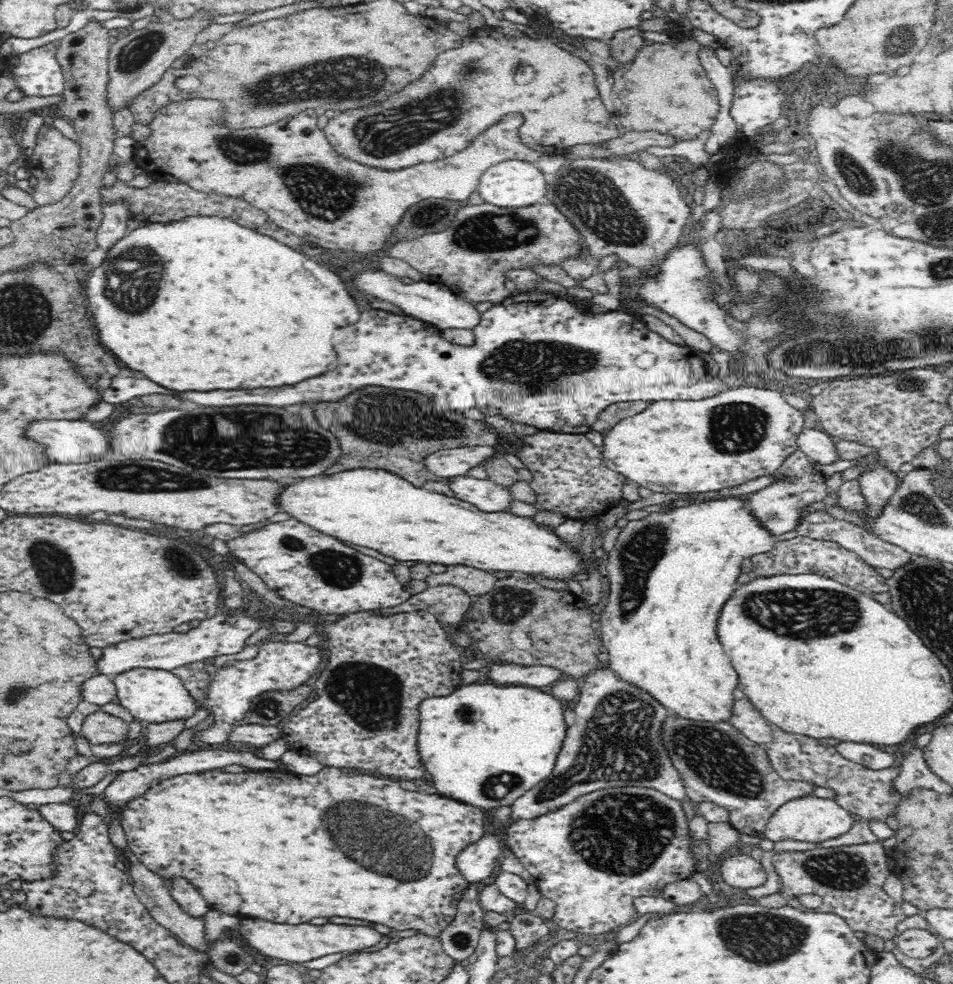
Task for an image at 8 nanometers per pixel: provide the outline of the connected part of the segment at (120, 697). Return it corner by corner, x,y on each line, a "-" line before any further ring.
136,668
112,677
117,687
117,702
130,715
143,724
162,724
162,722
190,720
202,701
196,700
170,671
154,670
153,668

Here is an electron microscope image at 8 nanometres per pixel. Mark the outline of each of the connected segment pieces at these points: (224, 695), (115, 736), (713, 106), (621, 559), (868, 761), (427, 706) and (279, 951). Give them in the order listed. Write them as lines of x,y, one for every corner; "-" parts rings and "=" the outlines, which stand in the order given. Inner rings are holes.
265,642
259,646
258,654
250,660
234,660
224,668
214,671
210,686
203,699
204,706
210,710
210,719
214,724
194,736
194,743
204,742
208,745
223,743
228,740
230,732
236,725
243,724
251,700
268,692
288,693
306,685
306,682
318,672
324,654
318,646
308,646
301,642
=
94,712
83,720
81,734
92,745
121,744
127,739
128,723
108,712
=
680,37
680,40
685,39
688,42
646,42
633,58
634,62
623,75
625,87
619,94
622,104
618,114
627,131
660,131
690,140
709,130
716,122
716,116
720,114
718,91
698,56
704,46
694,37
=
728,496
710,499
699,504
680,506
679,508
670,506
660,512
651,512
648,516
640,518
640,520
629,521
623,527
624,530
616,536
614,549
607,552
606,570
608,570
609,580
607,585
610,587
610,593
606,608
599,616
597,623
600,630
602,649
608,653
608,663
606,665
612,667
623,680
628,680
637,686
641,686
641,688
646,688
656,700
660,700
662,704
666,704
668,708
672,708
674,712
678,712
680,716
689,718
689,720
729,722
734,704
732,694
736,689
736,672
730,666
730,658
726,656
726,652
724,652
724,648
720,644
717,633
718,618
720,618
722,608
724,608
726,602
733,598
734,592
737,590
738,576
742,574
742,562
746,562
748,558
753,558
758,554
772,552
776,548
776,535
770,532
770,529
766,529
762,525
762,521
752,513
752,509
746,506
747,503
742,498
=
843,741
838,744
837,750
847,760
863,764
872,770
886,770
896,766
896,754
884,752
870,744
=
486,682
460,685
447,696
430,697
419,702
418,752
432,778
430,783
437,788
438,794
475,807
498,809
501,806
511,806
516,799
548,777
562,748
566,724
562,718
562,704
544,692
549,690
540,692
536,688
498,686
-
466,704
472,704
472,714
466,708
-
502,774
514,774
516,782
510,782
508,786
504,782
498,782
496,778
=
240,918
240,926
238,926
238,934
244,940
246,946
250,946
252,950
274,958
274,960
282,960
282,962
292,962
294,964
304,964
328,954
338,954
338,952
361,951
371,946
375,946
380,942
382,933
374,928
365,926
354,926
348,924
333,924
332,922
316,926
310,922
304,924
274,924
270,920
260,920
260,918

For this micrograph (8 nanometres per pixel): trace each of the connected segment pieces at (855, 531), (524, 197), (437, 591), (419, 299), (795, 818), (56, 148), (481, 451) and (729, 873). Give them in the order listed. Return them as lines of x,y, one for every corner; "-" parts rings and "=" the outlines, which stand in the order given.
824,510
808,512
800,520
796,531
798,535
807,536
816,540
836,541
844,548
860,555
868,564
878,566
878,568
886,568
886,570
900,570
902,566
906,566
906,564
910,564
914,560
913,554
906,552
906,550
895,544
883,541
878,536
874,536
866,526
860,527
850,521
836,519
836,517
833,517
=
503,160
487,168
480,178
478,192
488,204
502,208
520,208
537,204
548,190
548,182
538,166
523,160
=
439,584
435,587
427,587
424,591
412,595
402,604
378,609
377,616
388,618
394,614
426,611
436,616
440,622
454,625
463,619
474,599
474,596
458,585
=
360,272
354,282
363,294
369,297
378,297
402,307
402,313
413,316
420,321
436,325
441,330
446,328
464,328
474,330
482,324
482,313
474,307
474,303
461,297
457,290
440,283
426,281
413,282
392,277
386,272
=
814,795
801,796
785,802
773,812
765,827
766,836
774,842
799,840
824,845
827,840
841,837
850,831
854,823
850,814
851,812
842,808
842,805
838,804
834,798
819,798
=
42,125
33,151
34,156
31,157
34,170
48,170
48,182
34,186
34,201
40,207
61,202
80,174
81,148
79,143
76,138
67,137
53,125
=
492,446
462,447
438,450
430,454
424,463
435,475
452,479
465,476
472,468
494,457
496,457
496,450
=
736,849
731,852
731,856
726,855
717,861
715,867
731,887
746,890
762,886
766,881
762,863

